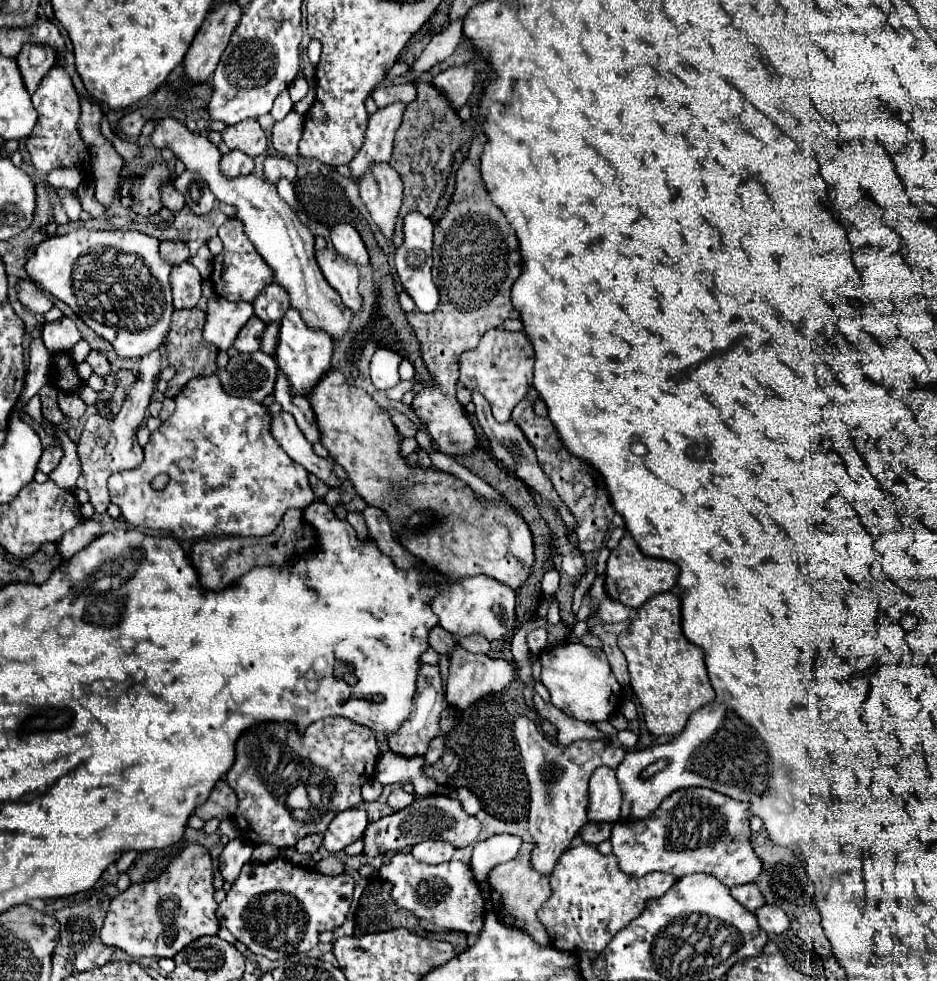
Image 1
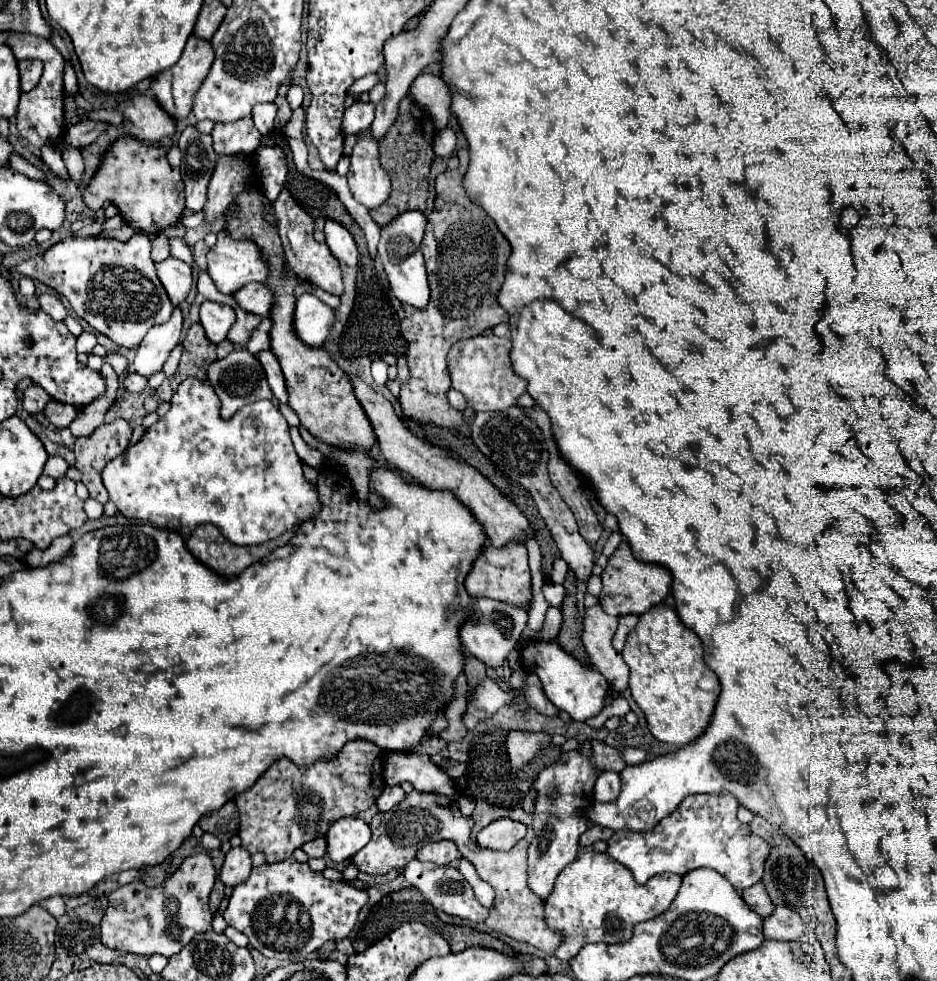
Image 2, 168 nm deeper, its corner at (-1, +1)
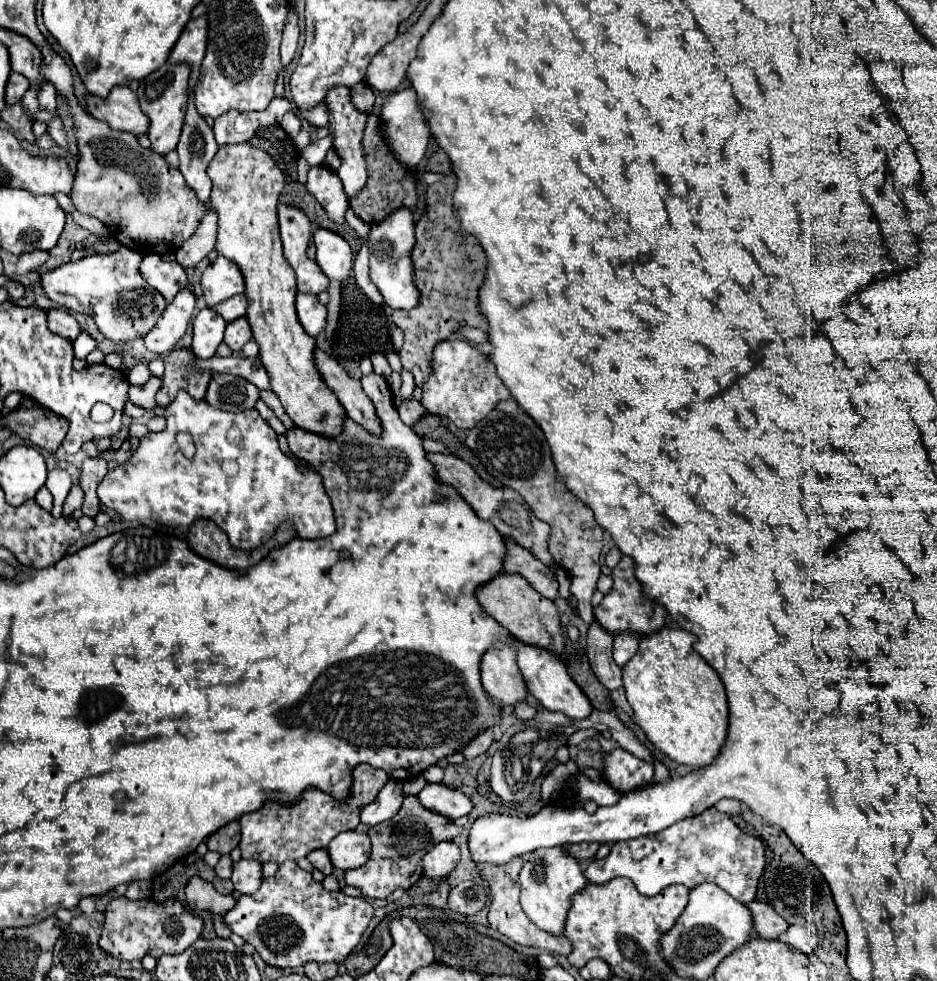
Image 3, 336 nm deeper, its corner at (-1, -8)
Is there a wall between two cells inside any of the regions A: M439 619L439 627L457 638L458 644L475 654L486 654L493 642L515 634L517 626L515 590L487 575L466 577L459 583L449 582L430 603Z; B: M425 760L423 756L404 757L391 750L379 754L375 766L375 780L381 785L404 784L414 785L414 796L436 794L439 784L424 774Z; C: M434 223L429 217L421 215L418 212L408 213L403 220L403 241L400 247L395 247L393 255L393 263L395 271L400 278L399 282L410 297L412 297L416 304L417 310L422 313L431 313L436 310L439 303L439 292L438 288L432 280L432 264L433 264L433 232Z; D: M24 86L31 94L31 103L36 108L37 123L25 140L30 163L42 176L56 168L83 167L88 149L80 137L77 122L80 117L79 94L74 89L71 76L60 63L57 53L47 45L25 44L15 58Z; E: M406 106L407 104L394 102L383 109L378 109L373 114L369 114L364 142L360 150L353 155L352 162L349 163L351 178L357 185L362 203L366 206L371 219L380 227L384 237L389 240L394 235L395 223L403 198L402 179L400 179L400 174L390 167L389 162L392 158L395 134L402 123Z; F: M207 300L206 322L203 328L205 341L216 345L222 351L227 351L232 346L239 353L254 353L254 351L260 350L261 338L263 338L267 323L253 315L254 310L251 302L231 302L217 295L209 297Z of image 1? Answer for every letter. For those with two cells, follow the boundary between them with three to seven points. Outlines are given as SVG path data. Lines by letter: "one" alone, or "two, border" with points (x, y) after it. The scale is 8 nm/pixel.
A: two, border (457, 640), (462, 636), (480, 634), (491, 644)
B: one
C: one
D: two, border (58, 63), (41, 78), (32, 94)
E: two, border (388, 163), (383, 161), (374, 162), (355, 182)
F: two, border (253, 315), (239, 329), (232, 343), (233, 345)

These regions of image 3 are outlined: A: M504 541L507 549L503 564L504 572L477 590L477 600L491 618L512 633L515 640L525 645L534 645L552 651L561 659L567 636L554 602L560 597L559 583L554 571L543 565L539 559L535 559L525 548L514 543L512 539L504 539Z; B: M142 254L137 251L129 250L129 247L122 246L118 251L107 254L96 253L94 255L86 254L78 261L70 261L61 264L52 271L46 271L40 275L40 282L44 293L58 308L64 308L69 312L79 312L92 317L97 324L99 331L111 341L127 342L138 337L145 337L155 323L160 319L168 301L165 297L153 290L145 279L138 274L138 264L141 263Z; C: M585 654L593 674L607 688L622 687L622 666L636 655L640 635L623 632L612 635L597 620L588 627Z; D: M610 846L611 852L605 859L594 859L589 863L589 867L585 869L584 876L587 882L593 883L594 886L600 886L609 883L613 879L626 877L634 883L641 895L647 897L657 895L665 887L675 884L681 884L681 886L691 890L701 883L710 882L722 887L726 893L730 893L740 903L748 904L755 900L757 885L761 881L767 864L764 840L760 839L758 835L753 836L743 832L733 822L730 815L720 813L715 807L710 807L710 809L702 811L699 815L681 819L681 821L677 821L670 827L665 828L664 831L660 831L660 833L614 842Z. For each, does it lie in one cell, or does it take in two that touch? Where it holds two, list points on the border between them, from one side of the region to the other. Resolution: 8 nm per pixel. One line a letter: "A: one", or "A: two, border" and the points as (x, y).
A: two, border (504, 572), (516, 573), (534, 590), (553, 601)
B: one
C: two, border (614, 636), (611, 655), (621, 666)
D: one

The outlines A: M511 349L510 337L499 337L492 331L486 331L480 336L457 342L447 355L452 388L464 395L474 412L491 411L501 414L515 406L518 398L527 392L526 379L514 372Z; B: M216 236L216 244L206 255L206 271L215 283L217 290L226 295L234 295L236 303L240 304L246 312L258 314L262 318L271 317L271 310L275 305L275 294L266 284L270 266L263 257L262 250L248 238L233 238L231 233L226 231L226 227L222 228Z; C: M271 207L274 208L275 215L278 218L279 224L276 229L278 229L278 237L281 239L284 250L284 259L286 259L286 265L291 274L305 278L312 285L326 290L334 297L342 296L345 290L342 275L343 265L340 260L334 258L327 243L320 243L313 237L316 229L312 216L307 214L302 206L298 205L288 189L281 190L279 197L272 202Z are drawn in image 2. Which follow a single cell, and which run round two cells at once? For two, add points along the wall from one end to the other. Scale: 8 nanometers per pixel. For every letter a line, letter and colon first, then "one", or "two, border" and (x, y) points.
A: one
B: two, border (265, 283), (260, 281), (249, 282), (233, 294)
C: one

